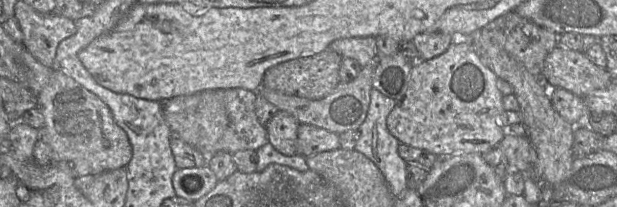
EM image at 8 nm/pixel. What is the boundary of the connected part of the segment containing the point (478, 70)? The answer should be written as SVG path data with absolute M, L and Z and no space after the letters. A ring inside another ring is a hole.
M453 38L444 53L429 60L418 60L413 64L406 89L387 116L388 131L400 143L427 150L439 158L454 154L485 154L496 147L507 133L507 128L503 128L499 122L499 116L504 111L504 95L498 89L497 78L481 61L468 38Z

